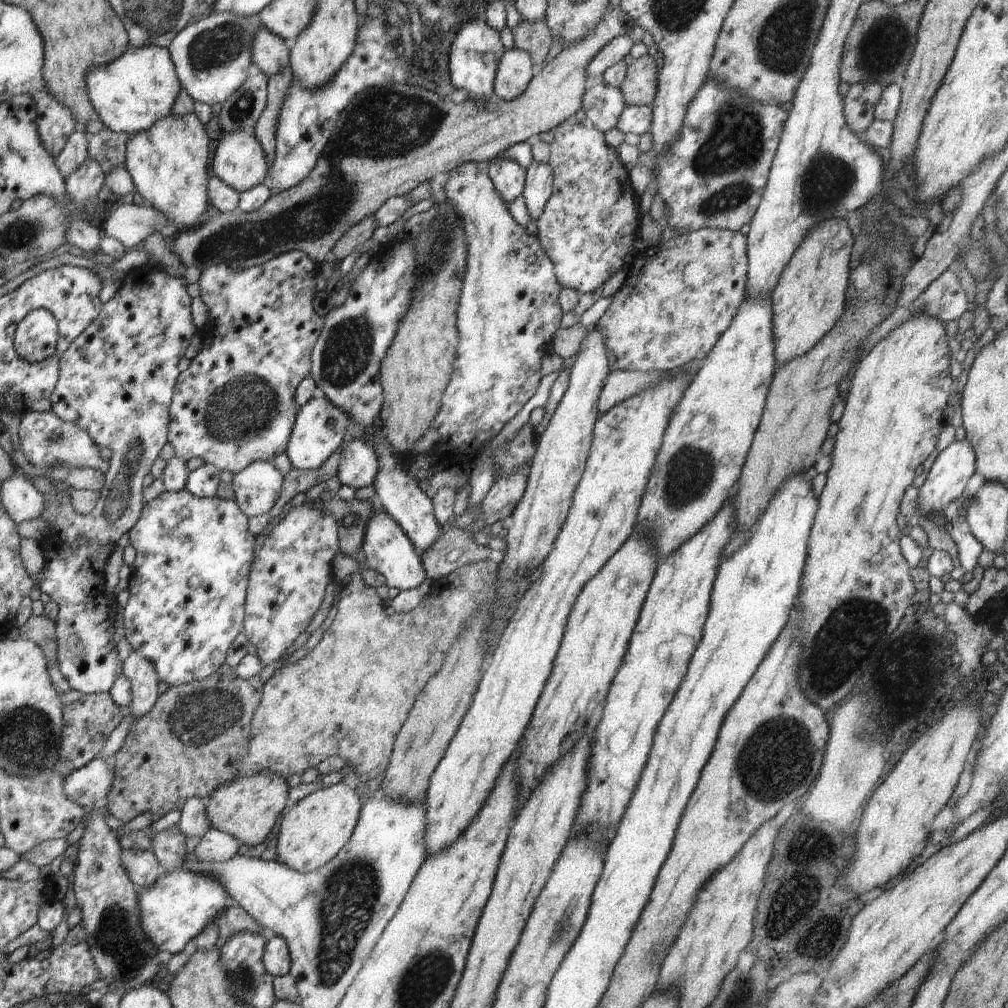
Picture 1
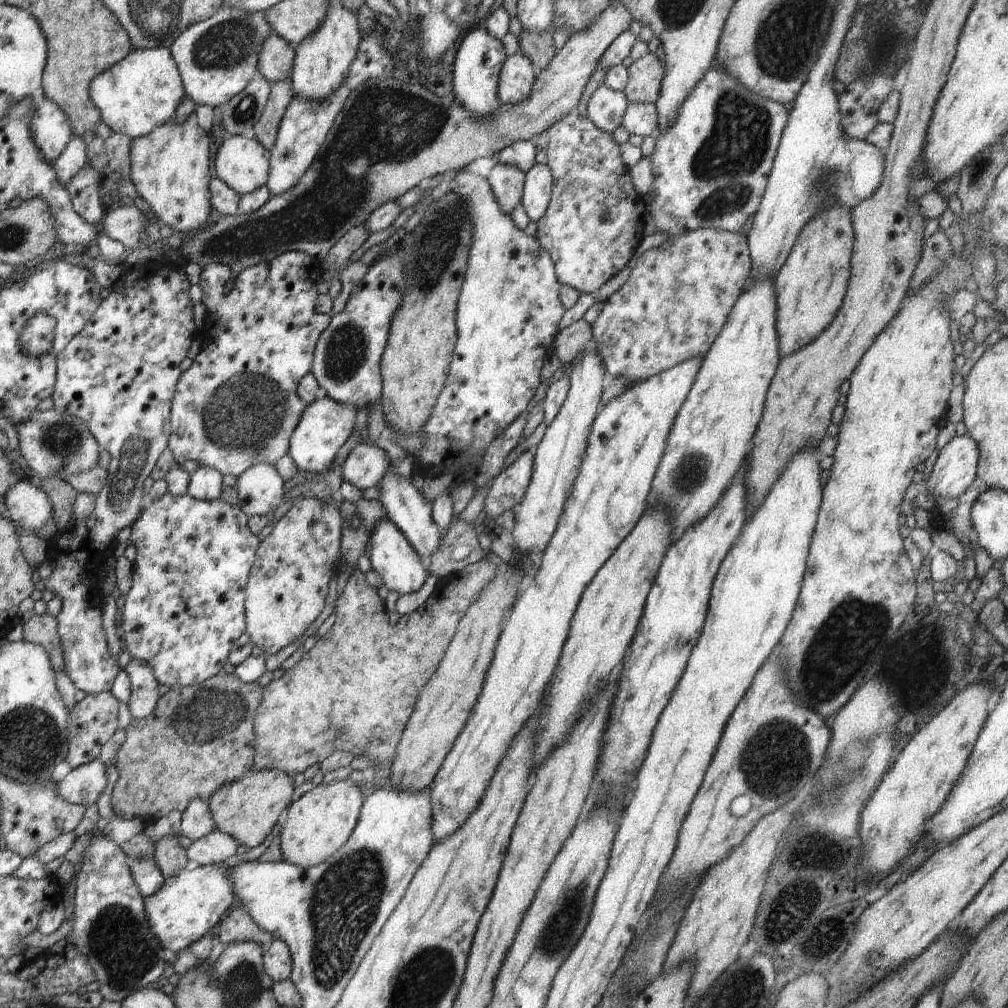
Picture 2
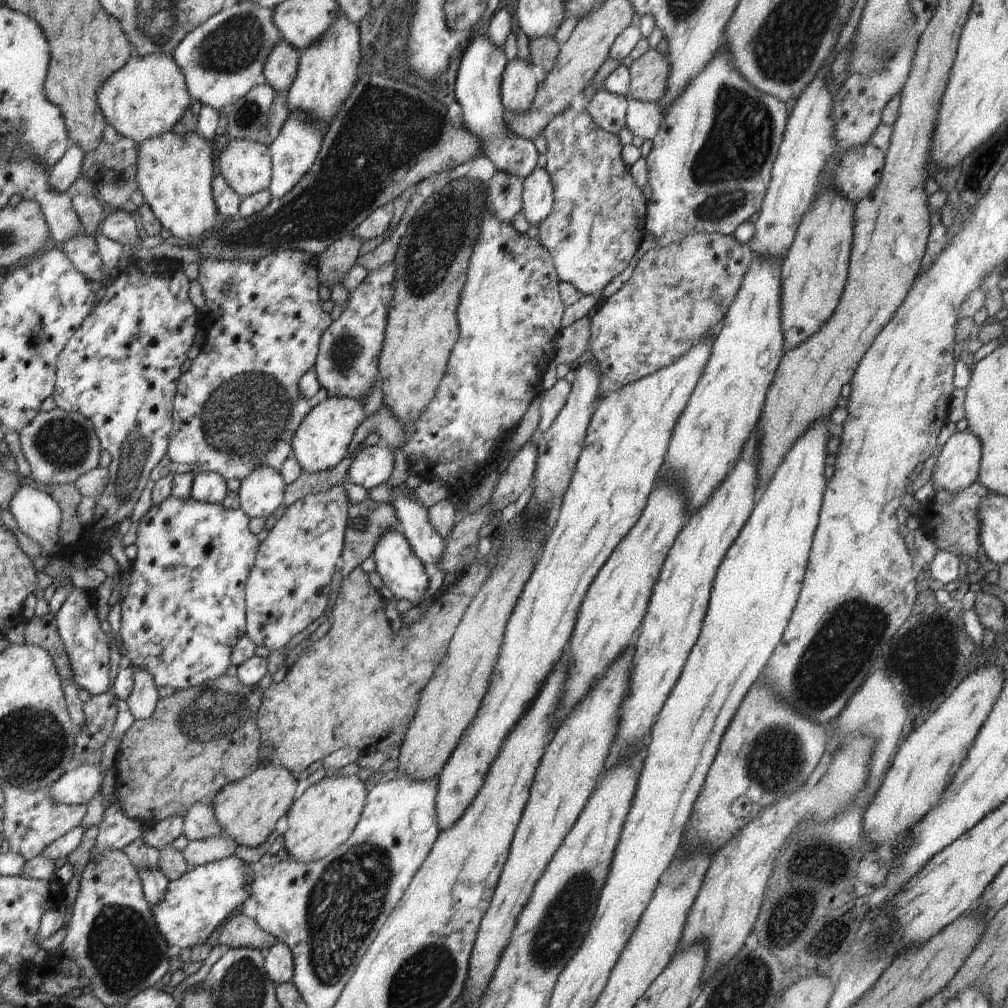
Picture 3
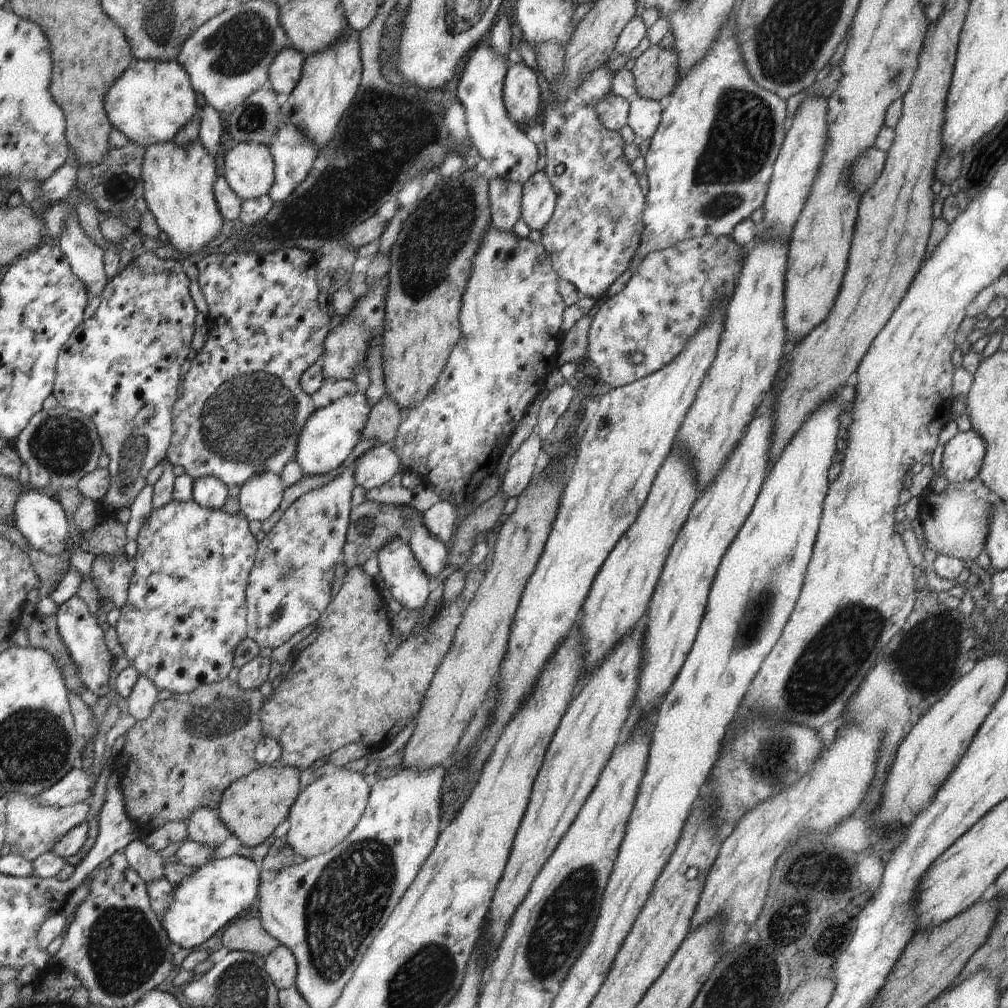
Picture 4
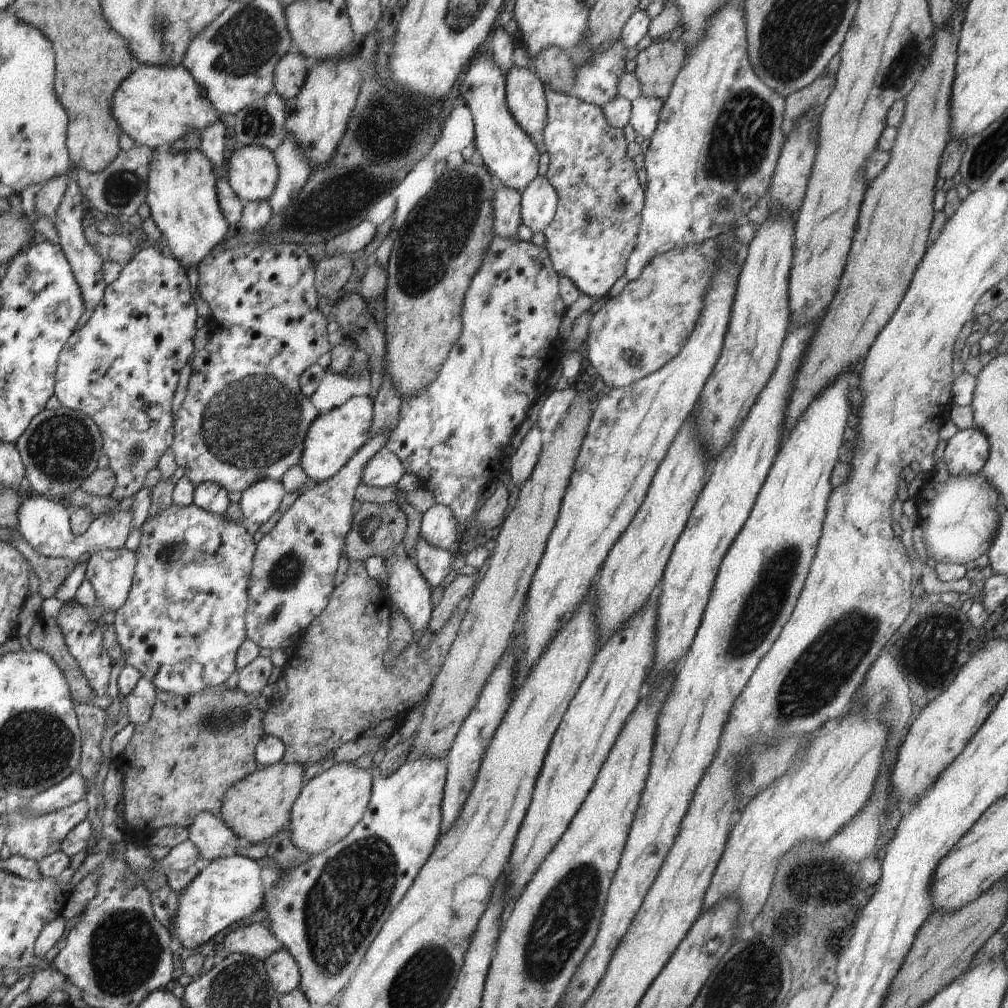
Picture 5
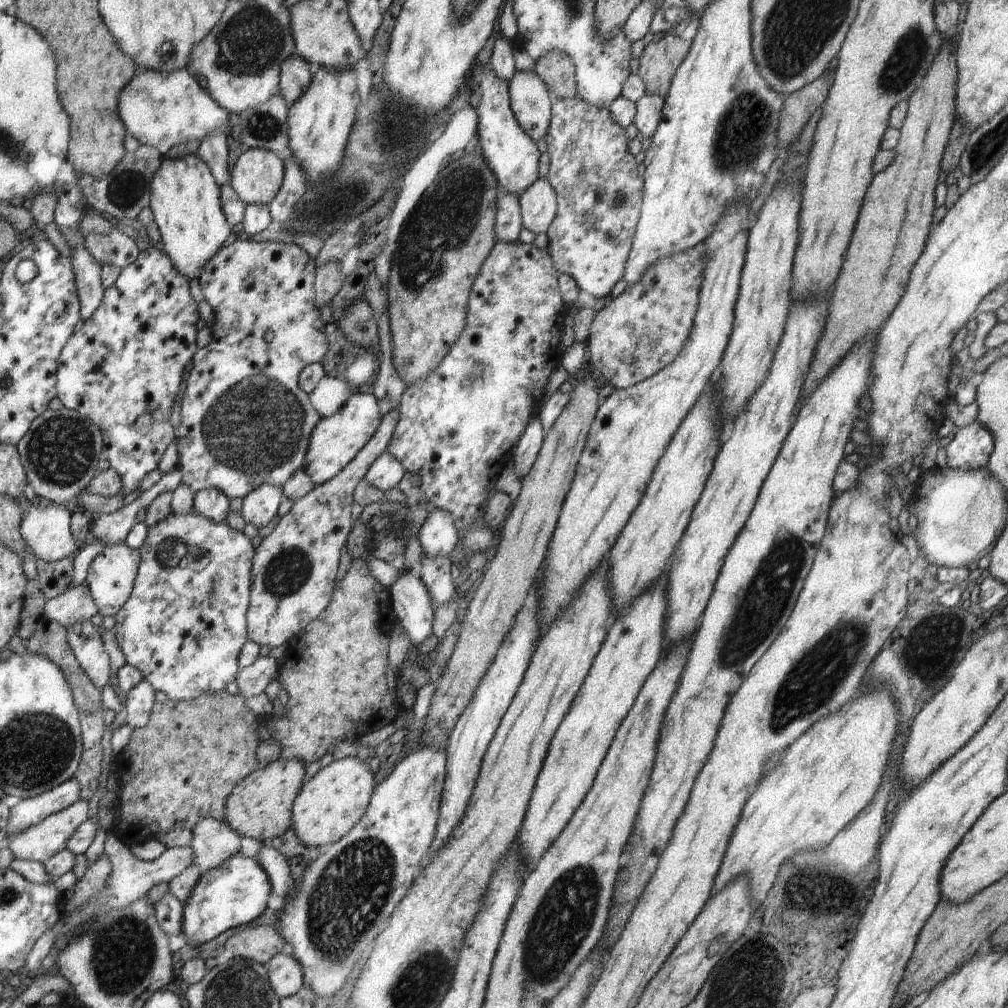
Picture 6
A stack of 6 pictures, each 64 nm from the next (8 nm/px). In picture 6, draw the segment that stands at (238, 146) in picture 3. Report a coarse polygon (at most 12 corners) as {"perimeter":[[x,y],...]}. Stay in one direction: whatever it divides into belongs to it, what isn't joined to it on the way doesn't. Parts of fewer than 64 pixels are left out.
{"perimeter":[[250,148],[229,185],[247,205],[269,205],[282,186],[284,162]]}

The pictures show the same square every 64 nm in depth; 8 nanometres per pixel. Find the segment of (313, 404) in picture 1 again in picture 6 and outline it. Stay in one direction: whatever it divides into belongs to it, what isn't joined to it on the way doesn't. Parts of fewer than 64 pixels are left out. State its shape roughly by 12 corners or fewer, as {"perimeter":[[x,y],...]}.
{"perimeter":[[372,393],[352,395],[312,430],[304,466],[334,478],[380,424]]}

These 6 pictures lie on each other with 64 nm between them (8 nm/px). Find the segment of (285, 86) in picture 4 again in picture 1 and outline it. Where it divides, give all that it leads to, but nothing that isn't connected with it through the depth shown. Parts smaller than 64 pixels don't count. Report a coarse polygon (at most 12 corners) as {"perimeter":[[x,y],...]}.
{"perimeter":[[262,27],[252,62],[267,77],[289,66],[283,38]]}

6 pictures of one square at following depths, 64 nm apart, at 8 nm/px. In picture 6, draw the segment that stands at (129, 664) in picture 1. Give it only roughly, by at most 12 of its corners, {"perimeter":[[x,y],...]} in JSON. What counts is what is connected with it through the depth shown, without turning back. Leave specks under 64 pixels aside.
{"perimeter":[[146,679],[126,697],[126,722],[144,728],[156,691]]}

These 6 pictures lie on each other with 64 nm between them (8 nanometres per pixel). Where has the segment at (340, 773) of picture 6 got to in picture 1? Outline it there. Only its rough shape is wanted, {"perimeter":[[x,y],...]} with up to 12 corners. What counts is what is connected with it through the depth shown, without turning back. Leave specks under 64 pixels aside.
{"perimeter":[[340,782],[282,818],[278,862],[306,874],[338,856],[358,824]]}

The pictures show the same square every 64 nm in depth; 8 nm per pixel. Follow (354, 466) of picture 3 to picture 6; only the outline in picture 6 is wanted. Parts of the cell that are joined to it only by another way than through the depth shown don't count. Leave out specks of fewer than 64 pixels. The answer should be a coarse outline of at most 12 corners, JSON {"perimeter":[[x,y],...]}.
{"perimeter":[[382,452],[365,479],[383,492],[398,487],[404,467]]}

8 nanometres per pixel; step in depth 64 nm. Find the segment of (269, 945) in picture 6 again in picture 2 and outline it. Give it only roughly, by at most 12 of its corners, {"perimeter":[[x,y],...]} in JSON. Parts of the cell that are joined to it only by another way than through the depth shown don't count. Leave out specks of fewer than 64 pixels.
{"perimeter":[[242,906],[220,920],[216,940],[250,940],[265,948],[273,938]]}

